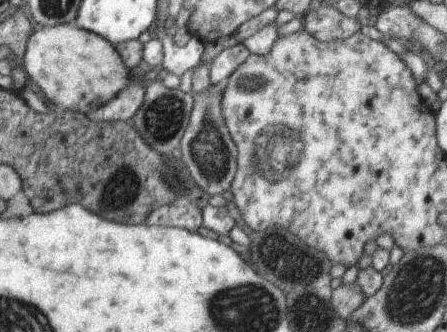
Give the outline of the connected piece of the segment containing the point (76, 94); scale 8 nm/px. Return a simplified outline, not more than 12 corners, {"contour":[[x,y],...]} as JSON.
{"contour":[[31,33],[23,67],[53,107],[89,116],[128,83],[107,39]]}

